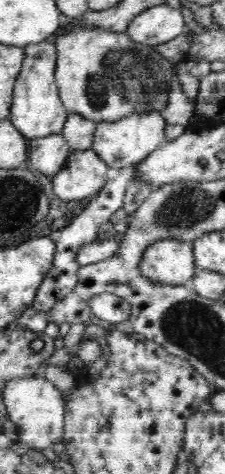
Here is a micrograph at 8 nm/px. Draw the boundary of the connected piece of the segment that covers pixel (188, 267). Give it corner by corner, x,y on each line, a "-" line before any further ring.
167,239
143,250
141,274
165,288
187,285
195,275
196,265
191,242

